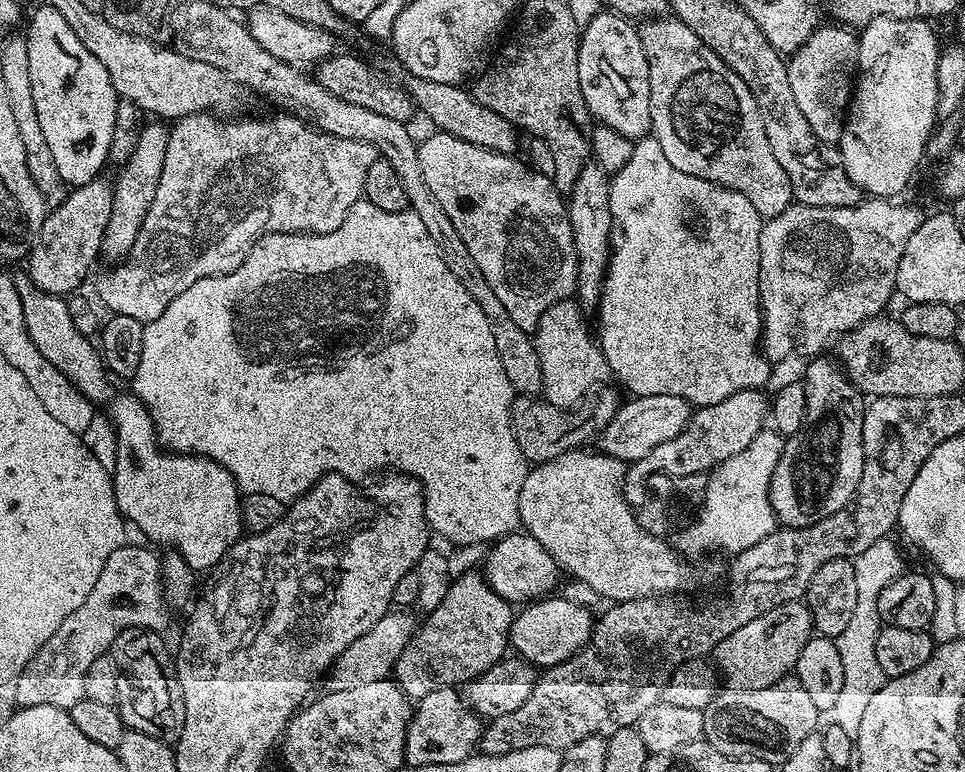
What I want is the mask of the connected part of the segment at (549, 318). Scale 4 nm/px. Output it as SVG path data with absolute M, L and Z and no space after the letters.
M575 299L559 300L544 311L534 330L536 353L542 366L543 399L565 410L575 409L575 404L588 391L591 393L599 389L600 380L609 379L610 376L606 358L593 333L592 336L588 333L588 324L580 311L581 305Z

